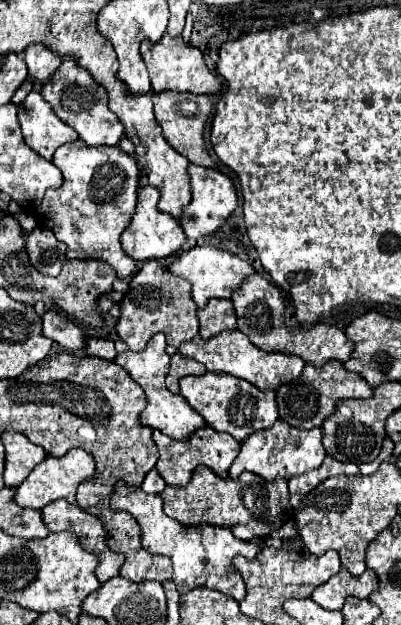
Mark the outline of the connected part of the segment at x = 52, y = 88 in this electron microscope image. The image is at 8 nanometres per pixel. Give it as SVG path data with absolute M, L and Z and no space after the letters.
M64 60L62 66L56 70L52 80L42 86L44 100L52 106L54 114L68 126L72 126L80 140L88 146L116 146L120 136L124 136L124 128L120 126L114 112L108 108L106 90L92 80L88 70L80 68L74 60Z

